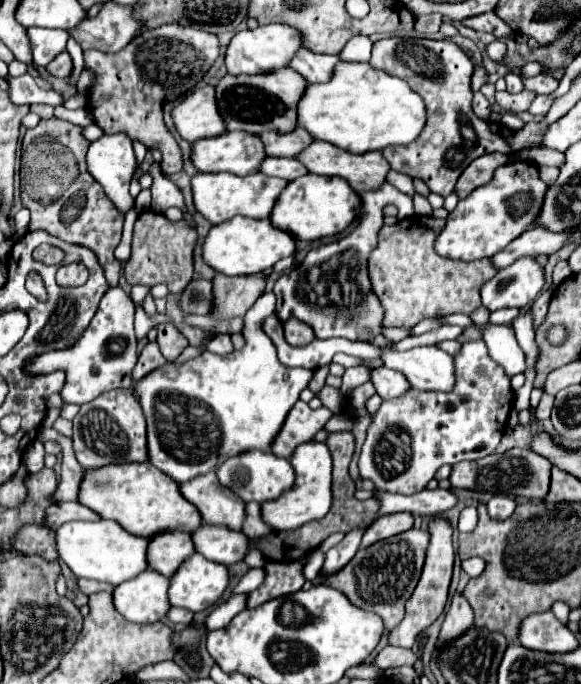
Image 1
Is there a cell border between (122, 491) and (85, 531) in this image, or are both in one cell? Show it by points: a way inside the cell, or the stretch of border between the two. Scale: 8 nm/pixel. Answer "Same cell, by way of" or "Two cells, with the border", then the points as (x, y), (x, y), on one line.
Two cells, with the border (101, 519), (115, 520), (120, 523), (120, 526), (124, 527), (126, 532), (130, 531), (130, 534), (149, 539)

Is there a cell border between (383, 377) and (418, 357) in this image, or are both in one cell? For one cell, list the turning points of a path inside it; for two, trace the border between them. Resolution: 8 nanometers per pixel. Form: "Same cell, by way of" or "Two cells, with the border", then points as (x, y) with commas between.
Two cells, with the border (385, 365), (392, 370), (397, 370), (399, 373), (404, 374), (407, 381), (412, 385), (412, 389)

